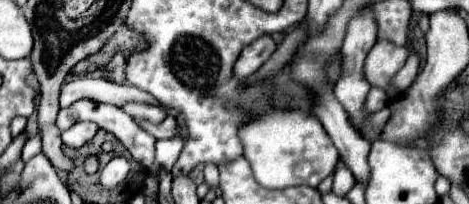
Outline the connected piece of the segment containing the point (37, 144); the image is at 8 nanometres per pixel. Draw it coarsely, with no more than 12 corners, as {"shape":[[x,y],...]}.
{"shape":[[40,133],[30,137],[22,150],[21,158],[28,161],[42,151]]}

